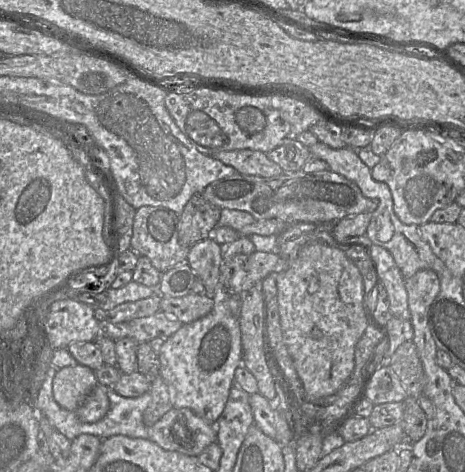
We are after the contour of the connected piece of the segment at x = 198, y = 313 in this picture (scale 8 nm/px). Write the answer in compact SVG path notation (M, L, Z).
M188 294L182 297L161 296L160 298L160 310L183 324L192 323L206 316L212 311L213 305L213 299L206 294Z

